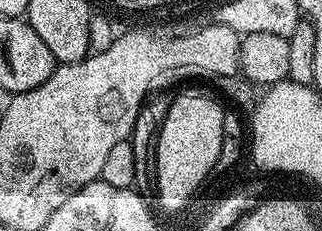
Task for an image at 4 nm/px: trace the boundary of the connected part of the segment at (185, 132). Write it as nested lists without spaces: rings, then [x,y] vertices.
[[[182,93],[171,103],[162,121],[162,130],[156,133],[156,201],[162,204],[164,212],[180,212],[189,203],[190,196],[205,183],[206,176],[214,173],[214,165],[220,155],[226,112],[216,98],[205,97],[202,93]]]

